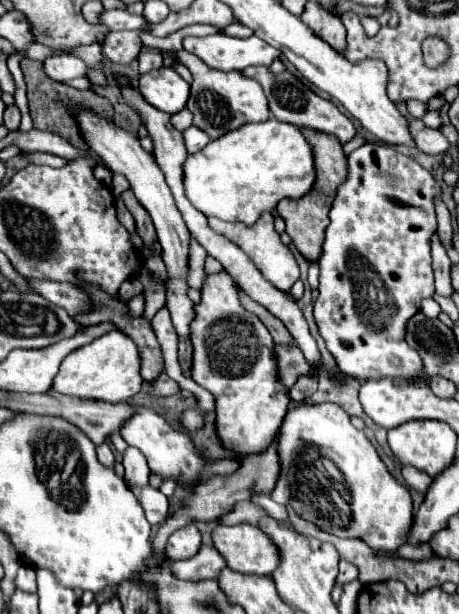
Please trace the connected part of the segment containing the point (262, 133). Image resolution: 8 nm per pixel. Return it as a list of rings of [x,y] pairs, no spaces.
[[[270,117],[264,123],[242,125],[216,141],[210,141],[200,153],[188,155],[184,163],[184,187],[190,203],[204,211],[206,217],[218,217],[222,221],[240,221],[246,225],[256,223],[256,219],[272,211],[280,199],[300,199],[312,191],[316,181],[314,153],[308,145],[304,133],[290,123],[282,123],[276,117]]]

